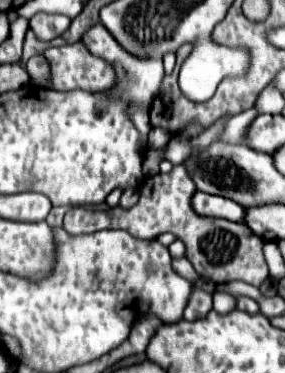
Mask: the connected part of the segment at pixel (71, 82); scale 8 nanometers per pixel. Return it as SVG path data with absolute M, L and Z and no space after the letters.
M81 41L63 47L49 47L45 53L51 69L51 89L69 91L69 89L85 89L85 91L105 91L115 81L113 67L91 55Z

